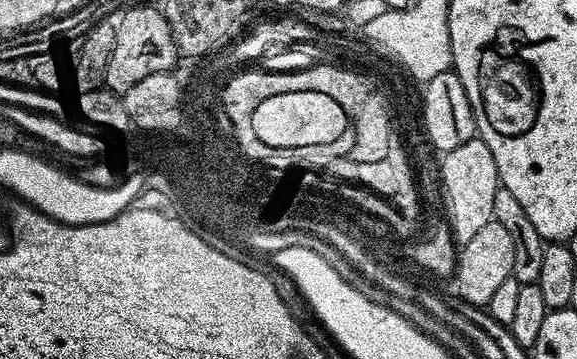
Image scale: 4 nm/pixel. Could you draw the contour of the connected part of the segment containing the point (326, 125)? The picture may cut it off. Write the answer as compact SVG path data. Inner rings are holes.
M292 92L259 103L253 113L254 131L263 143L275 148L302 149L331 143L350 128L350 120L335 100L311 92Z

